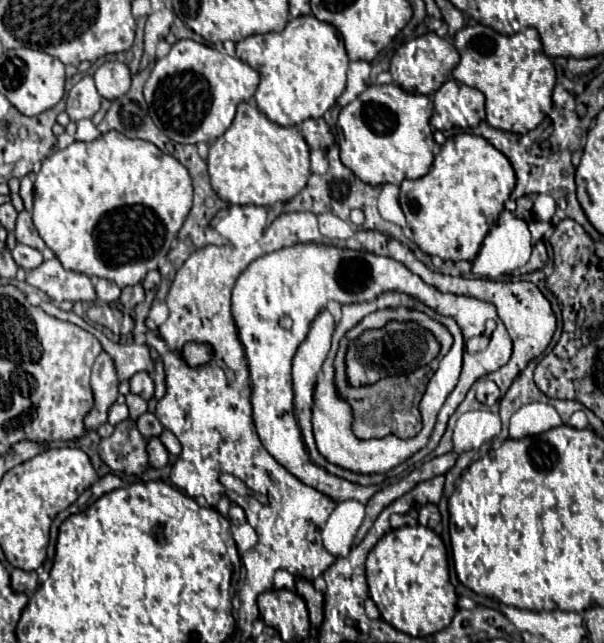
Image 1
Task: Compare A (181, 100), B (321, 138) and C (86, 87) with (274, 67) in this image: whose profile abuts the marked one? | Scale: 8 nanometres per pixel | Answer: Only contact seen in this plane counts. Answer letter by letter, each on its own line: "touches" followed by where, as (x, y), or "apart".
A: touches (251, 67)
B: touches (311, 118)
C: apart

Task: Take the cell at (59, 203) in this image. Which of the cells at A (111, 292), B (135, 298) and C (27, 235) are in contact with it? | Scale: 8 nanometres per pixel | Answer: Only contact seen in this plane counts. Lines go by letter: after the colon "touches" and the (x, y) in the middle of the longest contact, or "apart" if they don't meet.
A: touches (110, 280)
B: touches (131, 285)
C: touches (37, 231)

